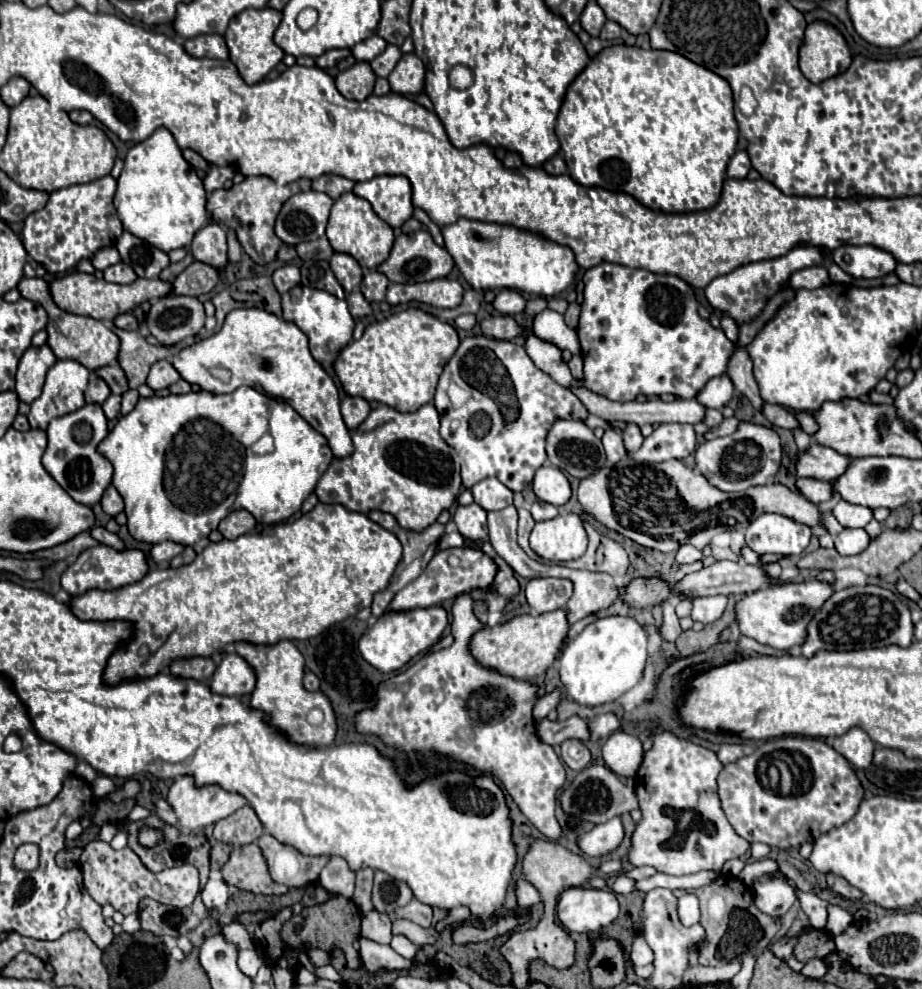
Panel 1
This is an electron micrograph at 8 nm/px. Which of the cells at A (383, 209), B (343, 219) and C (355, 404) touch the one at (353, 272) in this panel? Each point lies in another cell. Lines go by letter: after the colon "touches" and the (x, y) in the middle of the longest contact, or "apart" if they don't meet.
A: apart
B: touches (352, 257)
C: apart

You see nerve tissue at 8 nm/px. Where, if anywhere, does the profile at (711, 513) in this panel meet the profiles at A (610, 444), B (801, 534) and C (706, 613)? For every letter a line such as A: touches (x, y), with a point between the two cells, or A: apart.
A: touches (617, 461)
B: touches (780, 515)
C: apart

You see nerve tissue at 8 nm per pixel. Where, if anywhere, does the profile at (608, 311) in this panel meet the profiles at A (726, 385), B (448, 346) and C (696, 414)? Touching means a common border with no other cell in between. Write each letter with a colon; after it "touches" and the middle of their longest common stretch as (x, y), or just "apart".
A: touches (708, 381)
B: apart
C: touches (607, 397)

